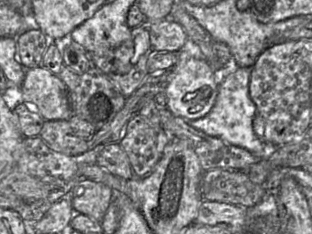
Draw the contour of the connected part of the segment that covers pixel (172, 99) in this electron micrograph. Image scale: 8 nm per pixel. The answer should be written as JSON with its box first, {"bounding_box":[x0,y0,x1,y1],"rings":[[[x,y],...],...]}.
{"bounding_box":[164,50,219,122],"rings":[[[180,50],[178,62],[171,70],[170,80],[164,91],[167,97],[167,108],[173,115],[188,122],[206,116],[215,104],[218,94],[219,78],[216,70],[205,58],[196,58]]]}

